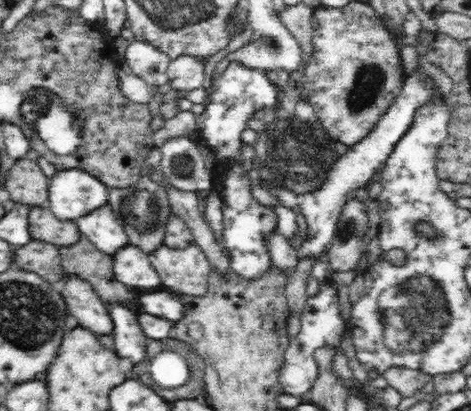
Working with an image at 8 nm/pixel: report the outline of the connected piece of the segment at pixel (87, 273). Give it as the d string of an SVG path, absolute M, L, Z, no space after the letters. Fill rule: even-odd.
M87 237L79 238L74 245L75 247L73 245L59 247L61 265L66 275L75 275L89 282L106 305L123 303L129 307L133 301L137 301L137 295L129 286L117 280L112 273L112 256L100 253Z

